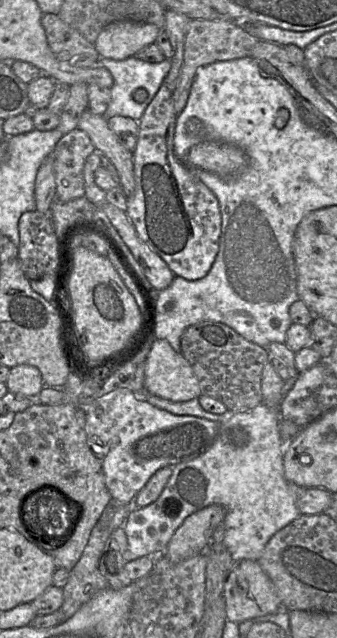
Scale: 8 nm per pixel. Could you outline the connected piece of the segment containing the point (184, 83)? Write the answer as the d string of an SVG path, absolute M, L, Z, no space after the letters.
M206 19L190 20L187 25L187 33L184 41L183 64L173 94L174 109L177 116L186 105L196 70L199 67L218 61L250 57L258 41L259 40L255 36L237 25L234 21Z

